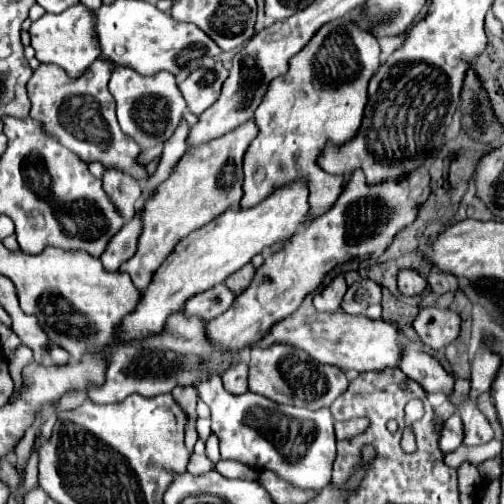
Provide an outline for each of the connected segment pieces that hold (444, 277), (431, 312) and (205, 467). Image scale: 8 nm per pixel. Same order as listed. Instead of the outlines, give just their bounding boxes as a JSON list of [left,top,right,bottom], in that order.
[[427,272,459,294],[413,306,461,350],[187,454,213,476]]

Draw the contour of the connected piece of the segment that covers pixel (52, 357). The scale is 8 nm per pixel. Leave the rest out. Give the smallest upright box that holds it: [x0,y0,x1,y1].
[47,344,71,364]

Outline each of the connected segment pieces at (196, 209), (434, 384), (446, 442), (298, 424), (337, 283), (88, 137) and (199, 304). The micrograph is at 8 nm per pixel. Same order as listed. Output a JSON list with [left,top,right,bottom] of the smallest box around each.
[[119,120,257,290],[399,344,455,396],[439,414,465,454],[199,372,335,490],[313,276,347,312],[27,60,147,180],[185,284,235,320]]

